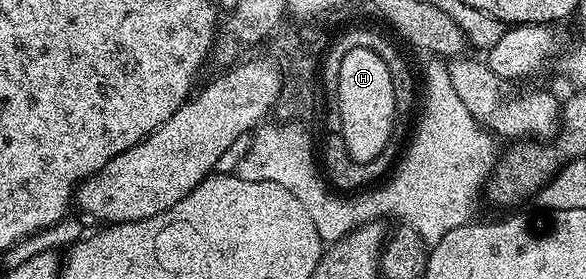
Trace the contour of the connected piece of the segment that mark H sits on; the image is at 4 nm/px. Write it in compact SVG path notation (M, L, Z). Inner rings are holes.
M354 49L350 53L344 53L336 102L338 102L336 120L339 123L343 143L348 155L354 159L355 163L371 162L373 158L391 146L390 138L394 135L394 114L399 114L400 108L396 105L396 93L392 89L392 77L388 73L388 65L380 61L380 57L372 53L372 50Z

